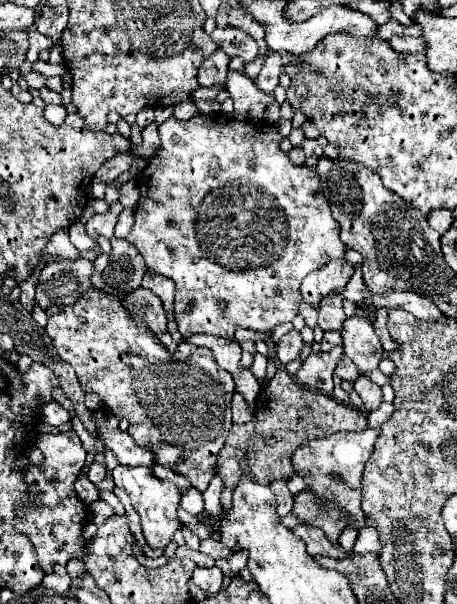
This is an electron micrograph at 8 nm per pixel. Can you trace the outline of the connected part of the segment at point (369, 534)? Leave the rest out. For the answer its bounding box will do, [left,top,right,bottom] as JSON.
[352,524,381,554]

